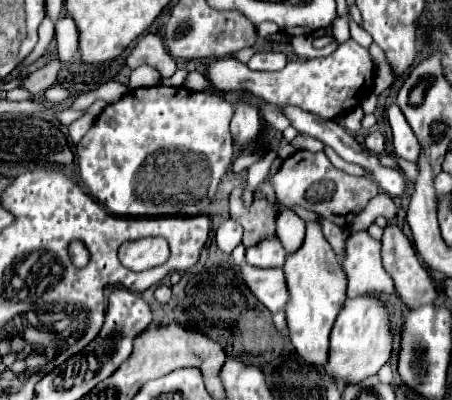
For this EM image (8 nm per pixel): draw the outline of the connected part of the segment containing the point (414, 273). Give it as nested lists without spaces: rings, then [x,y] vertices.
[[[390,224],[384,228],[384,236],[382,236],[382,266],[384,270],[392,276],[394,284],[396,284],[396,290],[398,294],[402,296],[402,300],[412,306],[412,308],[420,308],[428,302],[434,302],[436,300],[436,288],[434,288],[434,282],[432,278],[428,276],[428,270],[422,266],[412,242],[404,236],[404,232]]]

